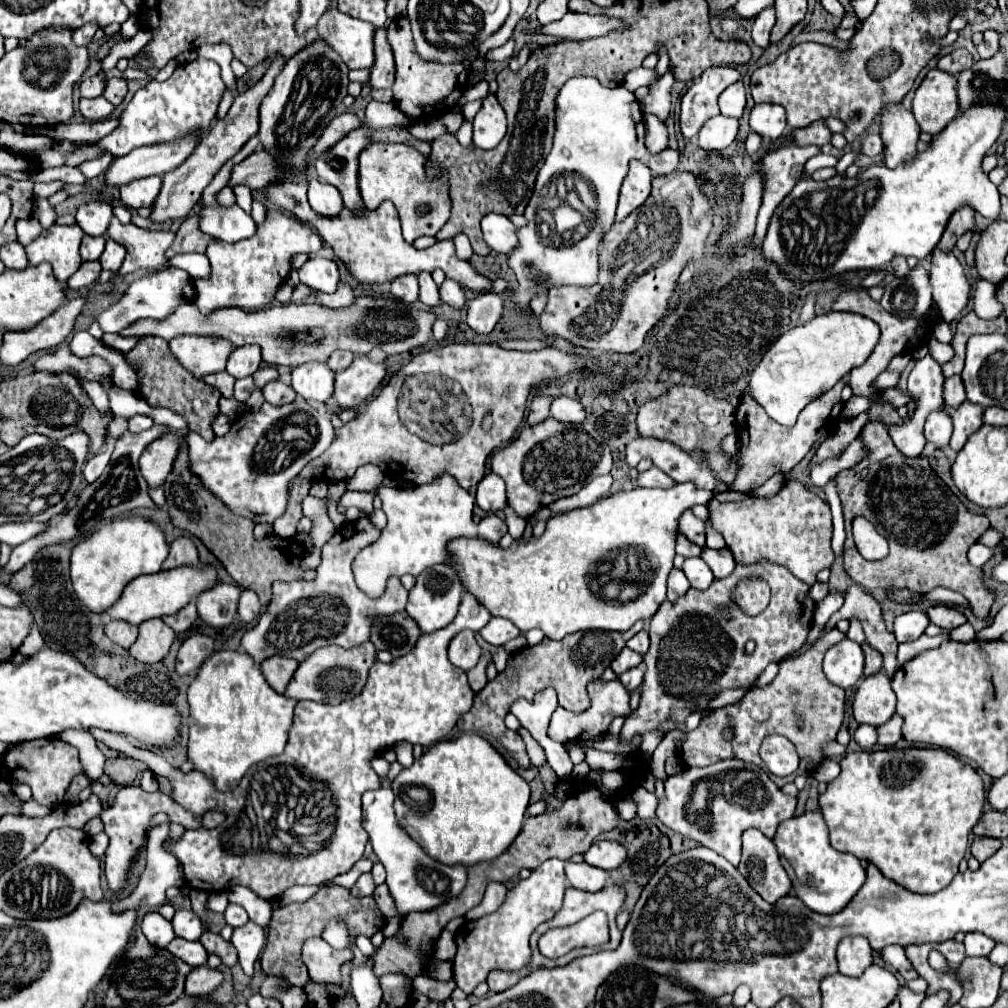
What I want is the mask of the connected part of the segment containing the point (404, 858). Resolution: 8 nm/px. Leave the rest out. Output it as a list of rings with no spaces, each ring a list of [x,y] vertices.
[[[391,788],[367,790],[363,794],[363,828],[369,834],[373,852],[387,870],[387,886],[397,902],[399,914],[407,916],[409,912],[433,910],[449,898],[459,896],[467,884],[467,868],[463,864],[447,866],[429,858],[427,852],[399,826],[393,810],[393,800],[395,794]]]

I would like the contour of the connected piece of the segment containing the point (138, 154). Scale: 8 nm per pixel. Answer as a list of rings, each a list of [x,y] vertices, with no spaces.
[[[179,138],[179,142],[163,142],[163,146],[139,146],[125,156],[115,158],[107,170],[109,186],[125,186],[137,178],[163,176],[187,160],[199,138]]]

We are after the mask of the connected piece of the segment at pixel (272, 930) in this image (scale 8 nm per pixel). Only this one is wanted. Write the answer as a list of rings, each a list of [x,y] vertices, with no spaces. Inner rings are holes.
[[[325,884],[319,888],[319,892],[315,896],[311,896],[307,902],[299,902],[299,904],[287,904],[281,906],[273,912],[271,918],[271,926],[269,926],[269,936],[267,936],[267,946],[261,954],[261,968],[265,974],[279,974],[279,976],[287,976],[295,986],[303,986],[309,980],[307,968],[301,960],[301,946],[307,938],[313,936],[321,936],[327,920],[331,916],[341,916],[347,926],[349,926],[349,934],[355,940],[355,936],[363,934],[363,936],[373,936],[377,930],[381,930],[385,926],[385,916],[381,914],[377,902],[373,896],[365,896],[365,898],[355,898],[351,896],[351,892],[343,886],[333,886],[333,884]]]

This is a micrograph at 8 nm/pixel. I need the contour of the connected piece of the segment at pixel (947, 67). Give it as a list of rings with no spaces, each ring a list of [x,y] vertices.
[[[953,50],[951,54],[945,54],[945,56],[939,60],[937,68],[943,70],[943,72],[947,72],[947,74],[957,76],[957,74],[961,74],[963,70],[971,68],[971,64],[973,64],[973,58],[971,58],[971,54],[969,54],[967,50]]]

